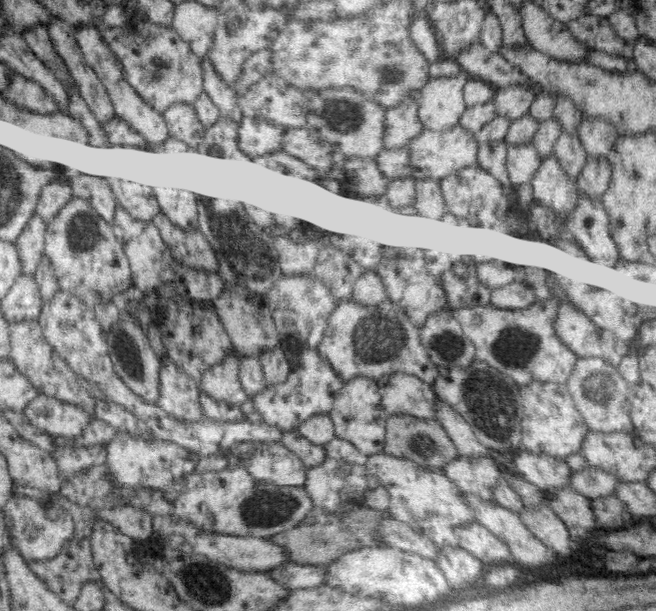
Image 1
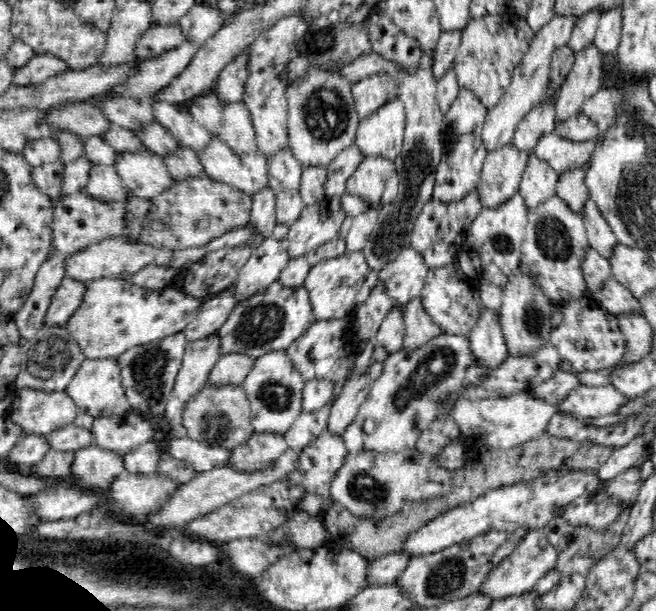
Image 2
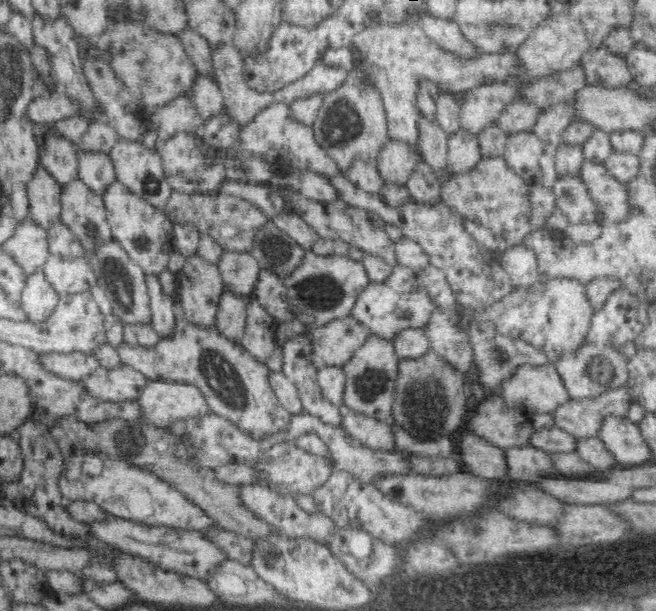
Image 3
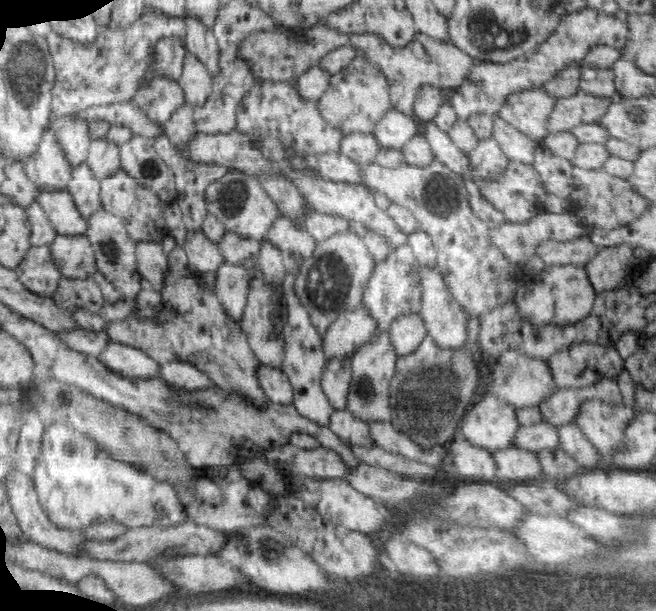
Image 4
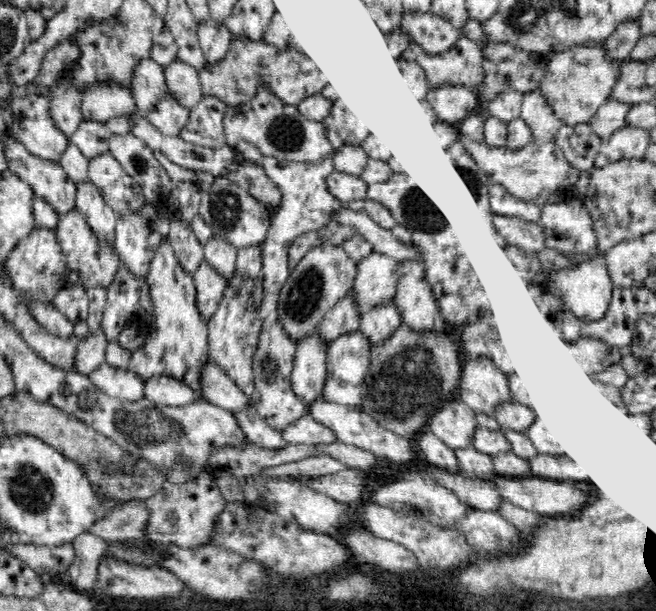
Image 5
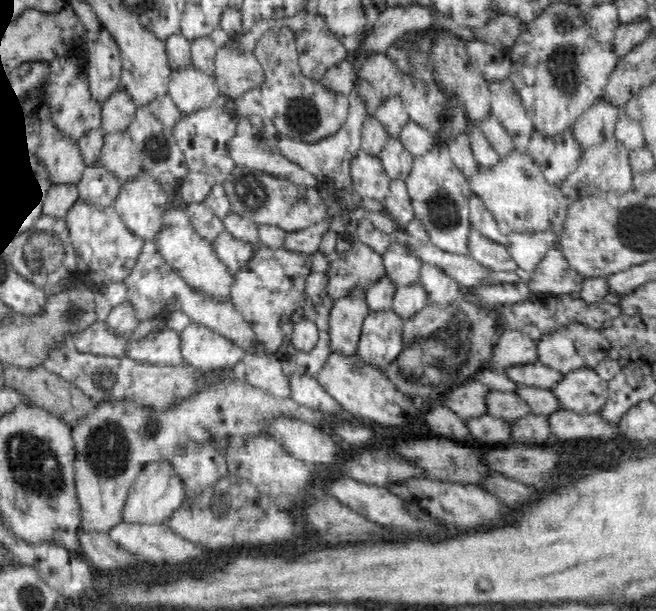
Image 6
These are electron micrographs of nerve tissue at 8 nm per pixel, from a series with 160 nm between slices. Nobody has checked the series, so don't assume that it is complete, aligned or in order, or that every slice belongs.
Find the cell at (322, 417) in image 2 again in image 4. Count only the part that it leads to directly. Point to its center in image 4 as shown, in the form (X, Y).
(304, 362)

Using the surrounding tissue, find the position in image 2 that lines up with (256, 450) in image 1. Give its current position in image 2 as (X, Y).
(387, 419)

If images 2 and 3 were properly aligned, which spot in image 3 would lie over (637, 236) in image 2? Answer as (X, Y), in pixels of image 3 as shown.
(5, 230)

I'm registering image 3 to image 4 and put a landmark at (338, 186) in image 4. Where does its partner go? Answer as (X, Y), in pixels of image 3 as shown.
(339, 209)

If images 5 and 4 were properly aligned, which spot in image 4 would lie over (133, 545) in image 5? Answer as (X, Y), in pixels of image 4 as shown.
(149, 533)

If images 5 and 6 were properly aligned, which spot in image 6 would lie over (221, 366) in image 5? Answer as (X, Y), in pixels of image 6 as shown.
(252, 326)

